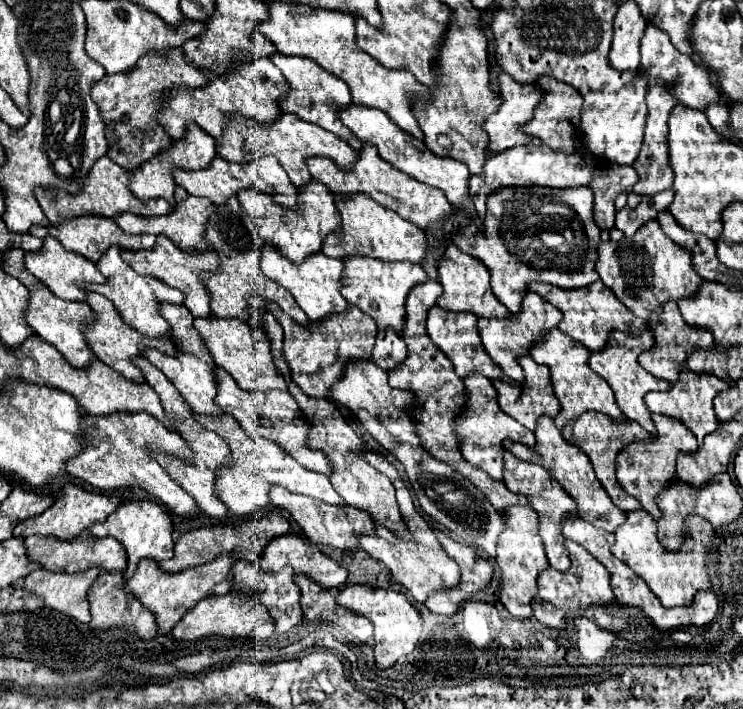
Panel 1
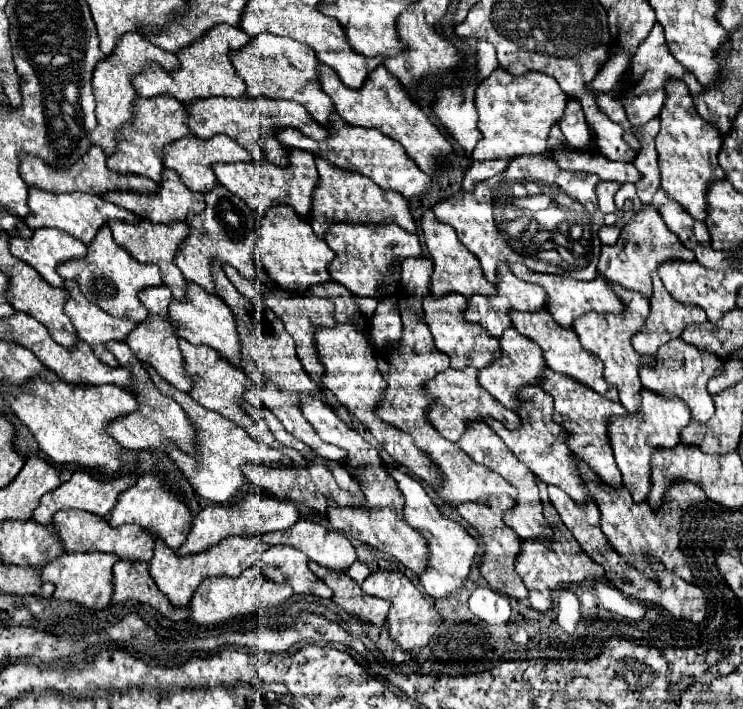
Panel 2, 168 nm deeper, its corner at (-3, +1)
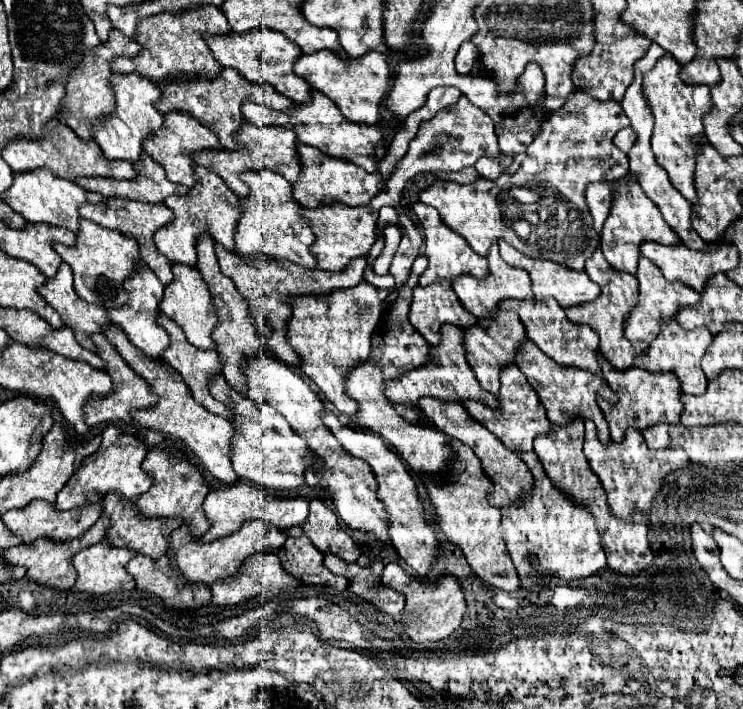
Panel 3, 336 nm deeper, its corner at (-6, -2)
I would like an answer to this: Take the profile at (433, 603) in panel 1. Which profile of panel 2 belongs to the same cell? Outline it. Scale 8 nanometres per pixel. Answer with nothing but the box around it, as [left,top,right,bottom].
[384,462,482,598]

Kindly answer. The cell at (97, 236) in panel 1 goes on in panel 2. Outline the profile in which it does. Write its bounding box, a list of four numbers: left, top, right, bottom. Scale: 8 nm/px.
[24,188,136,244]

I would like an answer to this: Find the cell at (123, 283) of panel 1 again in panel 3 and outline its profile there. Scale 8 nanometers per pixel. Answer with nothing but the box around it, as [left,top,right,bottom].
[55,219,141,309]

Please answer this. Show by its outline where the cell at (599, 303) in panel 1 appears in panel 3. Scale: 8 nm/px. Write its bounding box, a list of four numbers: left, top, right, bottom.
[499,239,599,309]

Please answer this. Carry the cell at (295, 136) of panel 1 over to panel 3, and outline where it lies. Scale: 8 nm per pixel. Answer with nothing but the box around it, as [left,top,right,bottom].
[159,67,295,149]

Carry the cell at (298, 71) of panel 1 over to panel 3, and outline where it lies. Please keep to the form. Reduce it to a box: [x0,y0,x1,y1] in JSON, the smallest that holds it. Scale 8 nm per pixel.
[207,29,311,103]

